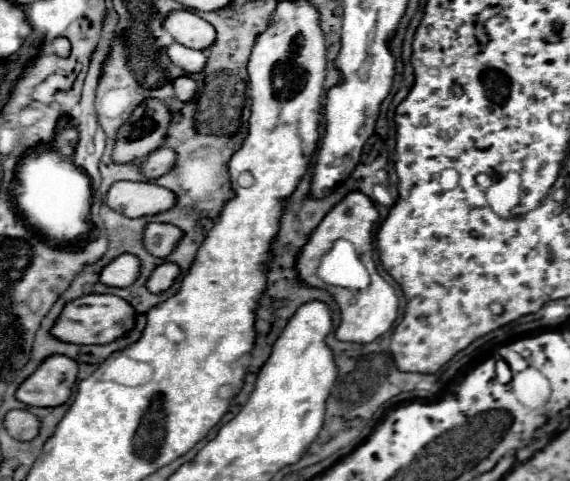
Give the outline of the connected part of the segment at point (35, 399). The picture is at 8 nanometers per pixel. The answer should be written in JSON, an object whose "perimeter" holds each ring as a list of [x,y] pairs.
{"perimeter":[[[66,355],[48,357],[34,375],[16,391],[16,399],[32,407],[56,407],[70,399],[76,383],[78,363]]]}

